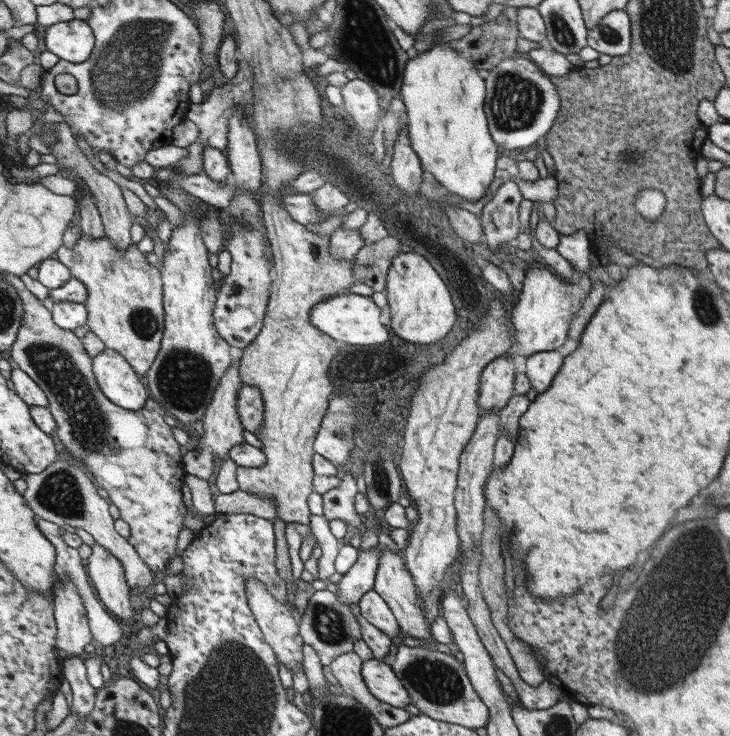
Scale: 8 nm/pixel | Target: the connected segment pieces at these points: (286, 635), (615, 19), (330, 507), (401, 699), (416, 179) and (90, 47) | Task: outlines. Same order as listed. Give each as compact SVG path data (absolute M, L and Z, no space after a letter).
M247 580L247 600L250 602L251 611L254 613L255 620L266 636L267 643L276 653L280 666L287 666L292 672L302 669L303 666L303 638L299 633L299 623L296 620L292 609L287 603L280 602L268 588L256 580Z
M625 9L613 10L599 22L596 29L588 29L589 48L611 57L624 57L630 52L631 20Z
M347 473L338 487L325 493L323 496L324 518L329 522L332 520L342 520L347 526L354 527L353 537L346 541L356 550L362 544L362 531L366 528L368 520L357 516L354 512L353 500L359 493L356 487L356 479L352 474Z
M376 659L363 661L361 673L371 693L380 701L398 708L412 704L411 695L402 679L384 661Z
M408 126L399 132L393 144L391 176L403 193L416 193L422 184L423 169L417 152L412 148Z
M74 19L50 27L46 34L46 45L60 59L84 63L95 55L97 38L87 20Z

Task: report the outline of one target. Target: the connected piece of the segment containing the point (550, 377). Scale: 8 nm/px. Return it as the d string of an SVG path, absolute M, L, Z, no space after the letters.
M544 351L531 354L525 361L525 373L531 382L531 388L535 388L540 394L552 384L558 374L565 356L556 351Z

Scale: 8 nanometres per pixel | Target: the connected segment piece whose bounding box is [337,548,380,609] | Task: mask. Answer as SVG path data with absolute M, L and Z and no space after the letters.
M368 549L358 552L357 563L342 576L337 584L340 602L357 609L359 600L364 593L374 589L377 566L380 558L380 549Z

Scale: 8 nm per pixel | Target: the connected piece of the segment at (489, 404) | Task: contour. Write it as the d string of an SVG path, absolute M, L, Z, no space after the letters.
M515 356L500 357L487 365L481 375L480 416L492 409L500 412L513 397L515 387Z

